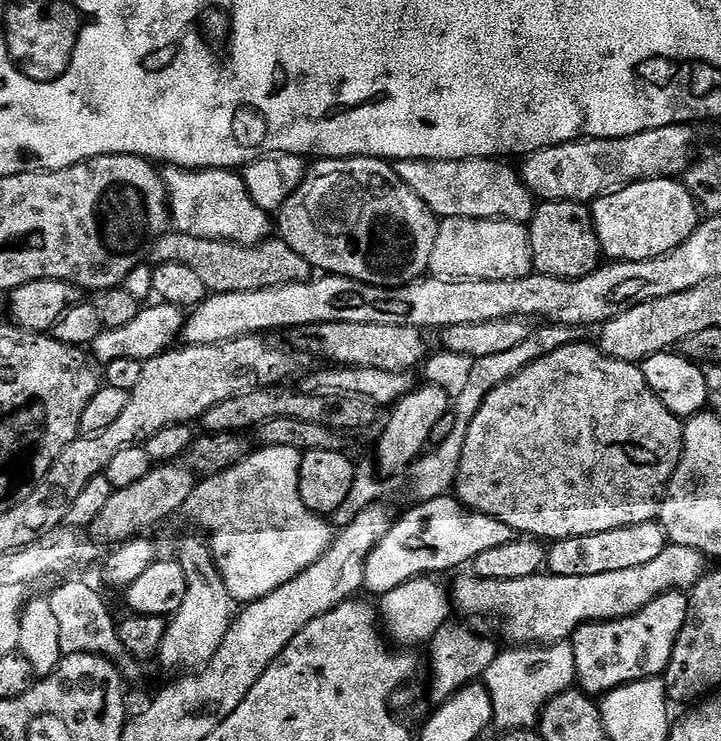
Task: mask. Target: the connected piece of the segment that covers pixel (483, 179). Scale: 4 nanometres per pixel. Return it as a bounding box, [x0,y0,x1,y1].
[397,158,538,225]

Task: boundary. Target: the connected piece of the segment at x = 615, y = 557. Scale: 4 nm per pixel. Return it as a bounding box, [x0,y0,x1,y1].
[547,520,668,578]

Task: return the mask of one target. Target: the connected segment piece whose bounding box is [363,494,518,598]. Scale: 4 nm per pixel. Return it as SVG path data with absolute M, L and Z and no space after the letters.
M452 494L414 504L405 516L397 515L393 519L386 538L382 538L382 542L370 550L370 558L366 558L363 591L373 592L373 597L385 596L390 590L418 576L452 572L463 564L464 567L471 565L478 554L506 546L518 536L513 528L506 526L506 522L475 512Z

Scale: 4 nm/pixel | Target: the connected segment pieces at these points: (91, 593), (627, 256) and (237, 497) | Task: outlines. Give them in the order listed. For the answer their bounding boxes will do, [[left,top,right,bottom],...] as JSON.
[[47,580,121,658],[590,178,702,262],[186,446,333,605]]

